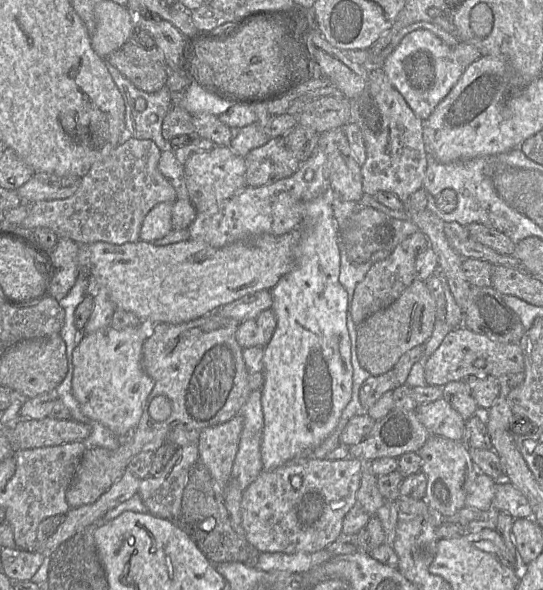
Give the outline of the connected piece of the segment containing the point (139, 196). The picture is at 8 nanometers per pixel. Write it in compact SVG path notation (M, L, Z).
M130 138L124 139L120 144L91 166L90 171L82 177L80 187L71 197L30 203L29 213L19 226L26 230L40 227L48 228L59 238L68 238L78 244L106 242L123 245L139 241L140 229L149 211L159 203L174 202L177 193L158 169L161 150L154 142Z

